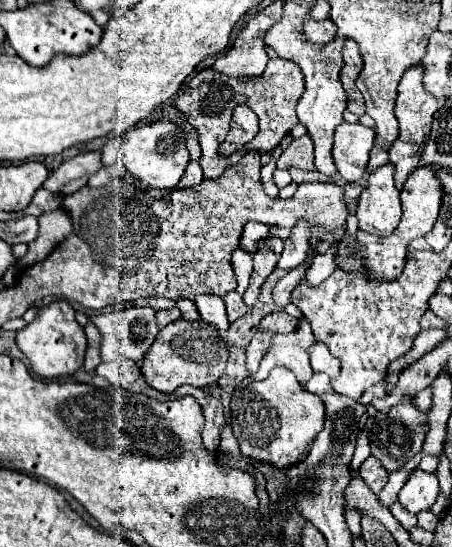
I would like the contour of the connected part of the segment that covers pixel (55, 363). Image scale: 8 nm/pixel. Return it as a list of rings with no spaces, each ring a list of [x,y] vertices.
[[[52,301],[42,307],[36,321],[26,325],[16,333],[18,347],[30,359],[32,371],[42,379],[54,379],[62,375],[74,375],[84,363],[86,351],[86,335],[82,325],[76,321],[76,311],[68,301]]]

